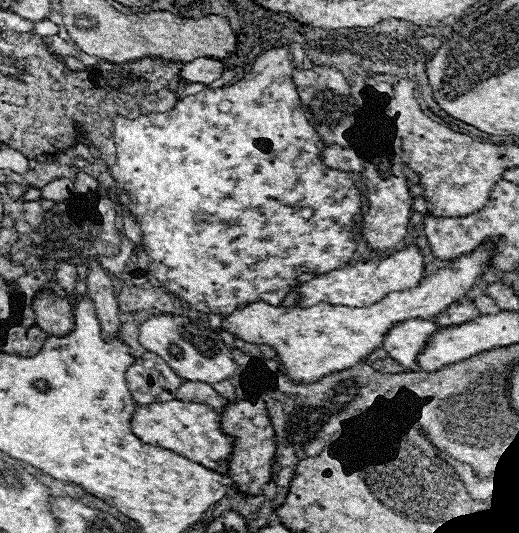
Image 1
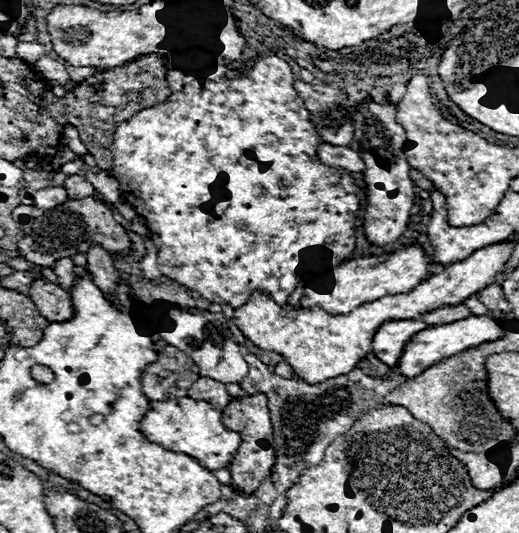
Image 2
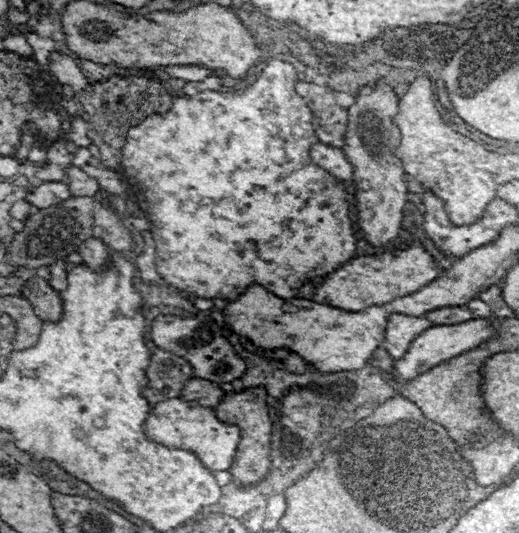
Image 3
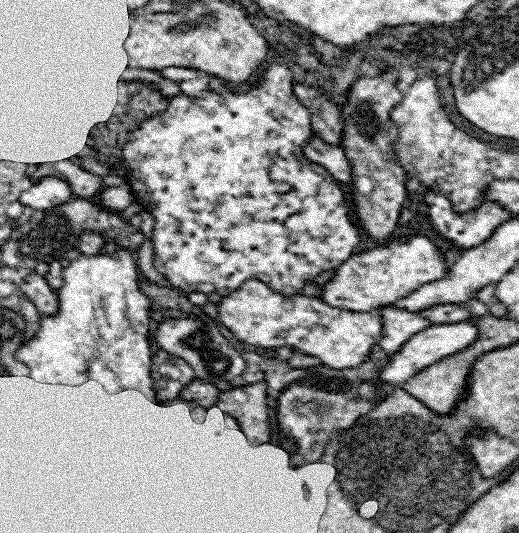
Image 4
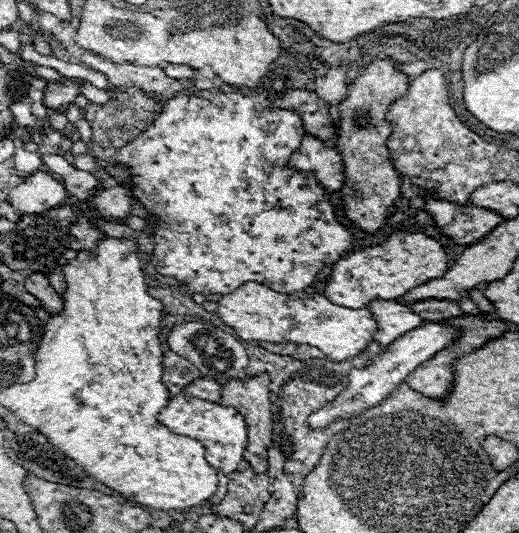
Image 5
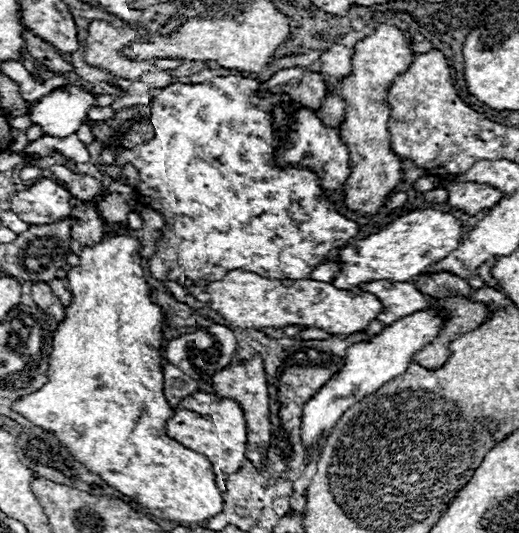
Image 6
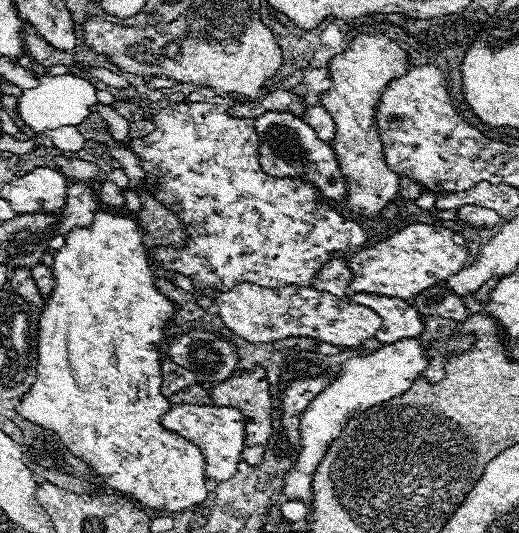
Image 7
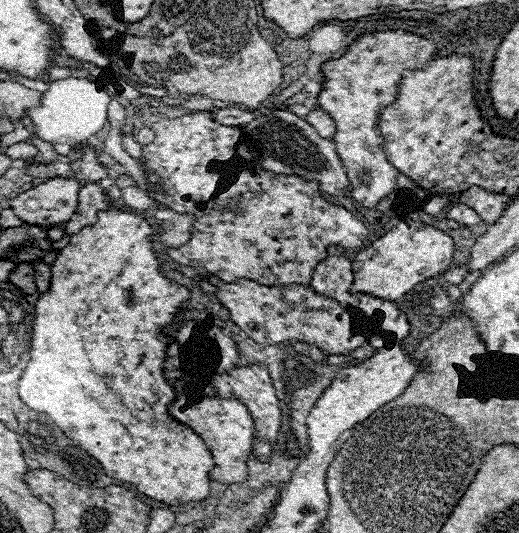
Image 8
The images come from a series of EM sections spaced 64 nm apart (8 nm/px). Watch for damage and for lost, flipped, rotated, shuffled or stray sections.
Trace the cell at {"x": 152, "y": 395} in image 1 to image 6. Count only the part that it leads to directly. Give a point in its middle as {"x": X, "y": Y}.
{"x": 177, "y": 385}

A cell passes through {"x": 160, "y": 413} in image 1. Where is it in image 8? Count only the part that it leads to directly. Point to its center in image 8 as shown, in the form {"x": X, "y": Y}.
{"x": 226, "y": 425}

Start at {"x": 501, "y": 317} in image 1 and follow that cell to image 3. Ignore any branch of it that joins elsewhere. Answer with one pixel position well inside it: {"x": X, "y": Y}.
{"x": 439, "y": 344}

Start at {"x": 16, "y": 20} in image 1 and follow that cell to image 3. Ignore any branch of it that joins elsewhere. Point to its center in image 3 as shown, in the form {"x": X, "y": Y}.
{"x": 18, "y": 44}

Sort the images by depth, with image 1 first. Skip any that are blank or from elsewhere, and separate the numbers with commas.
1, 2, 3, 4, 5, 6, 7, 8

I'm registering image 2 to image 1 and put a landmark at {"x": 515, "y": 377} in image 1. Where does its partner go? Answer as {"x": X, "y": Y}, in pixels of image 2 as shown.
{"x": 507, "y": 374}

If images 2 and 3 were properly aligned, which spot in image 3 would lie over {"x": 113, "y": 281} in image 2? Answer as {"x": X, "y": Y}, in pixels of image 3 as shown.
{"x": 108, "y": 283}

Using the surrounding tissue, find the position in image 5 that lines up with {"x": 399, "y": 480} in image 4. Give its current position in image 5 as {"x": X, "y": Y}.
{"x": 404, "y": 482}

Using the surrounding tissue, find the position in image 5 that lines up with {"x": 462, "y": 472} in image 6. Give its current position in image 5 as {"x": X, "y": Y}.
{"x": 478, "y": 497}

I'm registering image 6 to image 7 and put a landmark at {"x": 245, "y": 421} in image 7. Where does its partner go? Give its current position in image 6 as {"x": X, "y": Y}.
{"x": 246, "y": 413}

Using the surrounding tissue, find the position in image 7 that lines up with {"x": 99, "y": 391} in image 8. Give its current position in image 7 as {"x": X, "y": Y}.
{"x": 103, "y": 404}

